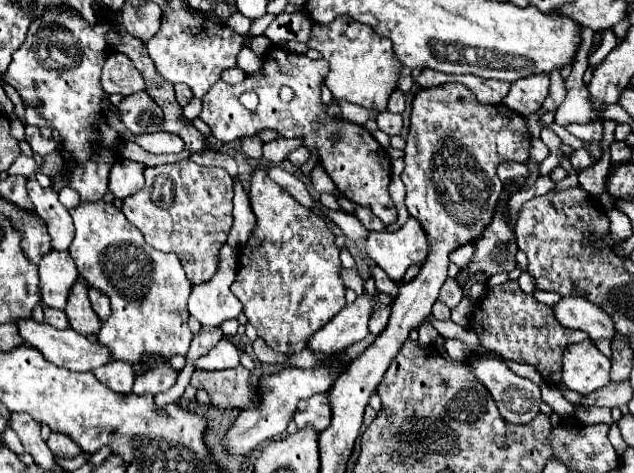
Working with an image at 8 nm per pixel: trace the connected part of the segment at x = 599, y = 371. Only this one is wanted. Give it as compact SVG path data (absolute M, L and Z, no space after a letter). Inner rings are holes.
M588 342L572 344L562 356L562 384L578 394L590 394L610 382L610 360Z

